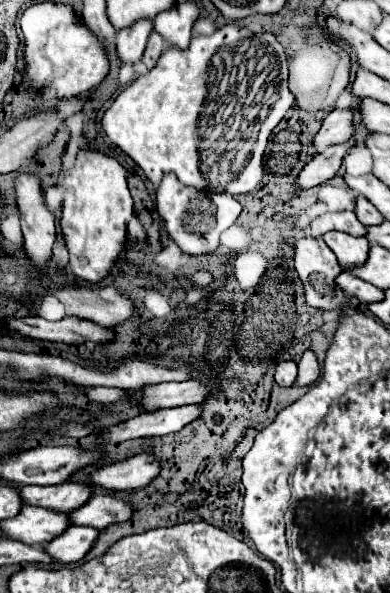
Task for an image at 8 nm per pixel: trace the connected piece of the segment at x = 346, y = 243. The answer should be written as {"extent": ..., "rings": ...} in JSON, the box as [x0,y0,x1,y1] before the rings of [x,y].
{"extent":[323,231,369,267],"rings":[[[331,231],[325,233],[323,239],[335,251],[341,267],[353,267],[365,263],[369,253],[369,241],[365,237],[351,237],[349,233]]]}

